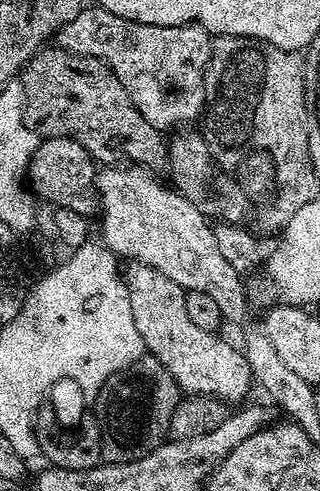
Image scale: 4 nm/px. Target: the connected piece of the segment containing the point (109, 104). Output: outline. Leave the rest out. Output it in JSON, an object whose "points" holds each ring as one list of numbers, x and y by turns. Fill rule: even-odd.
{"points":[[42,48,30,58,29,63,19,75,23,101,25,102,25,123,37,133,38,139,70,138,83,148,94,160,101,164,129,163,144,166,157,172,168,163,169,152,162,131,155,129,131,104,131,96,127,96,127,88,119,84,119,80,99,58,88,58,78,54,68,54,60,48]]}

